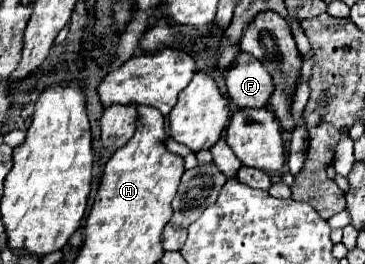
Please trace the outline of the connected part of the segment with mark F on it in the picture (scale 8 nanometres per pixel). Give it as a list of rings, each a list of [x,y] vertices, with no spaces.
[[[239,54],[227,74],[227,94],[239,108],[265,108],[273,96],[271,74],[251,54]]]

